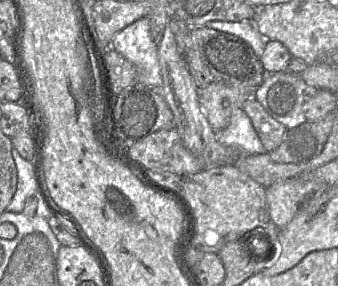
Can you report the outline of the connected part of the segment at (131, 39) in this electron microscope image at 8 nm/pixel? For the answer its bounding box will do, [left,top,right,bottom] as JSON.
[111,16,163,85]

